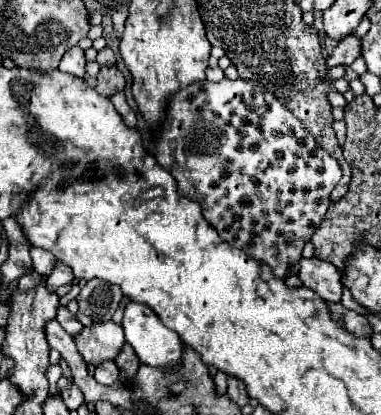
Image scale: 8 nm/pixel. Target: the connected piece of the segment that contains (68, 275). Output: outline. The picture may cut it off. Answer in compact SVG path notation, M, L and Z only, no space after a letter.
M57 261L55 268L53 268L52 272L48 276L47 288L50 291L55 292L58 287L72 283L73 280L74 275L71 268L62 262Z

